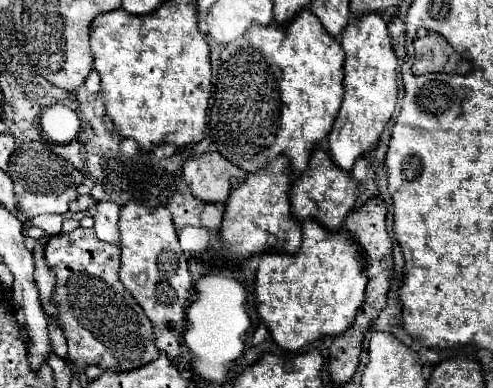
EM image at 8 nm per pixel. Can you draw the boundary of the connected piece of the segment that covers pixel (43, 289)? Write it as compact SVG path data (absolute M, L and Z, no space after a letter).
M42 245L34 249L34 263L36 263L34 277L36 277L36 285L38 285L38 289L40 289L40 301L42 301L42 305L44 305L44 309L46 309L46 313L50 313L52 317L56 317L56 309L54 309L52 303L50 303L50 295L52 295L52 291L54 291L56 281L54 281L52 273L48 271L46 263L44 263L44 247L42 247Z

